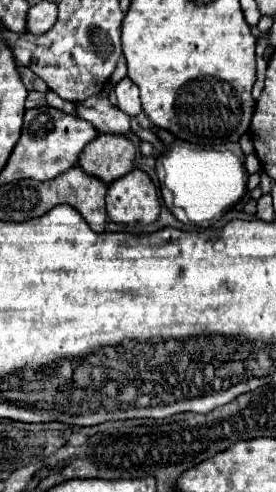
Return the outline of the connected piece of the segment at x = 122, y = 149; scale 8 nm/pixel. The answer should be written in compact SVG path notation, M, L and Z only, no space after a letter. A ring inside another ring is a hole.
M99 135L81 151L77 167L109 185L129 173L133 169L133 161L135 145L127 137Z

